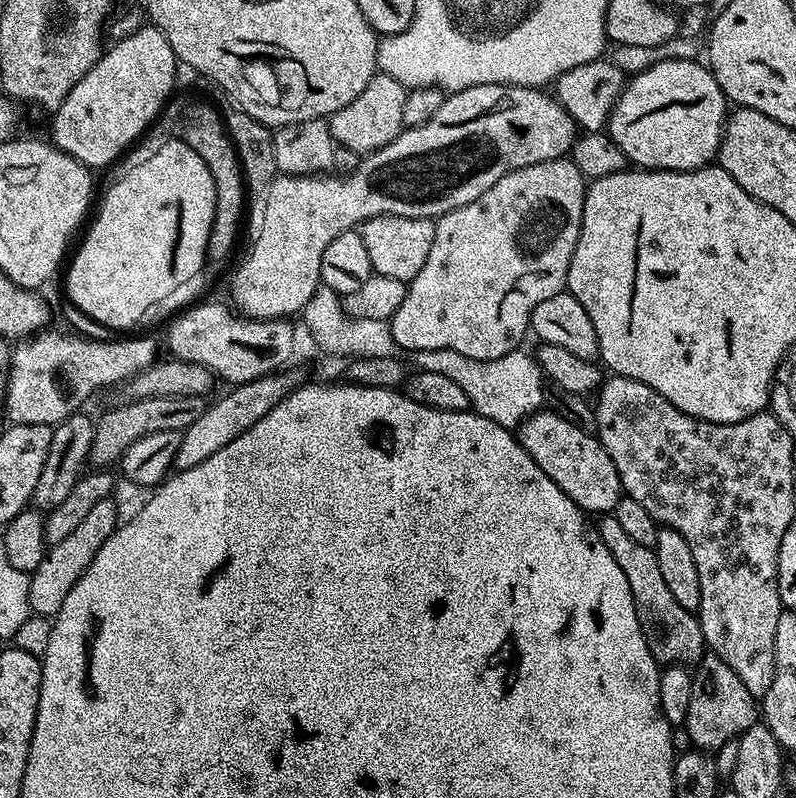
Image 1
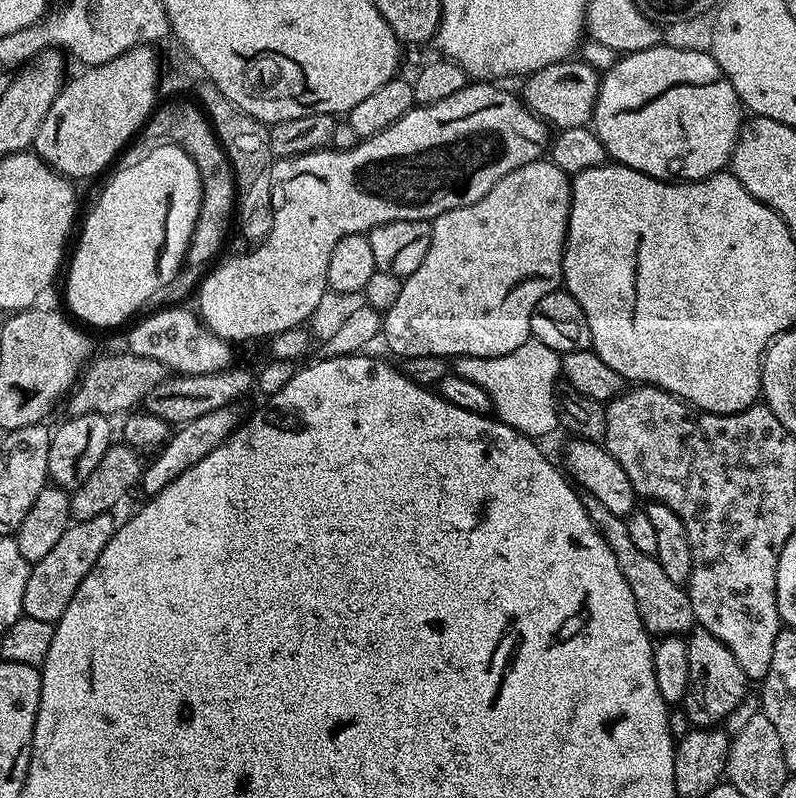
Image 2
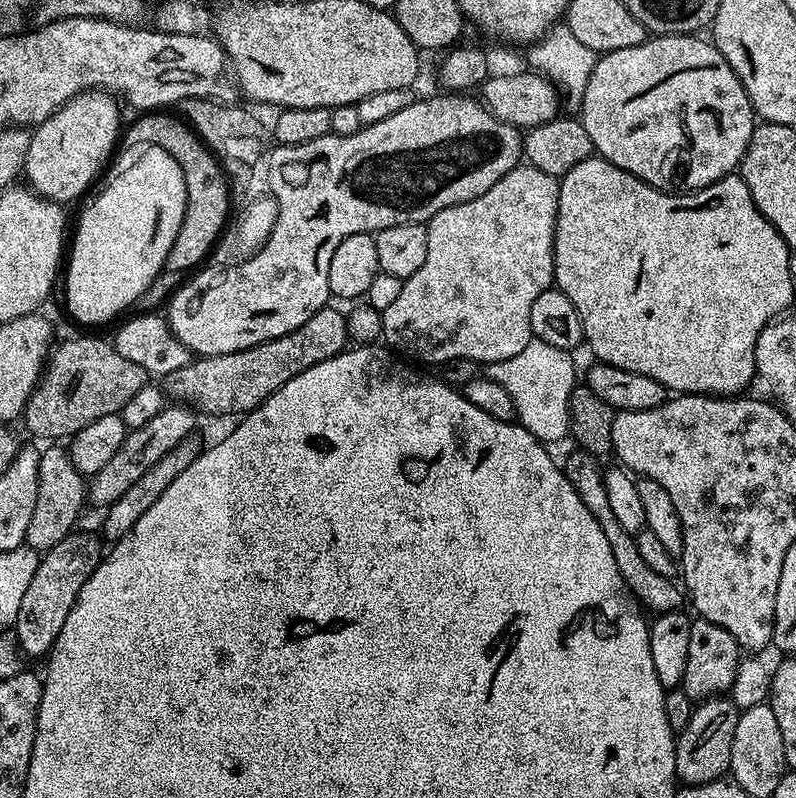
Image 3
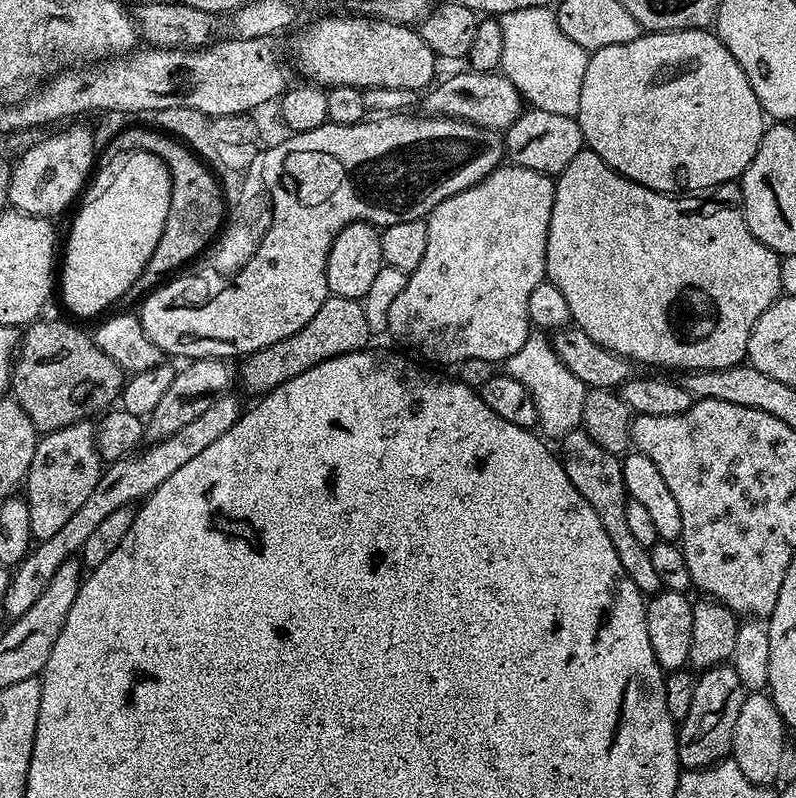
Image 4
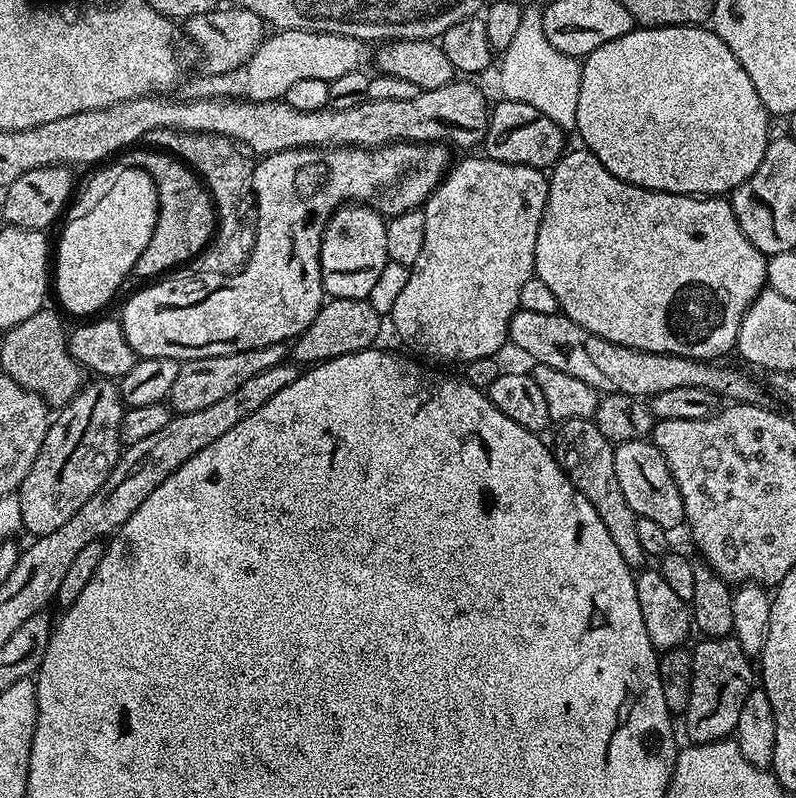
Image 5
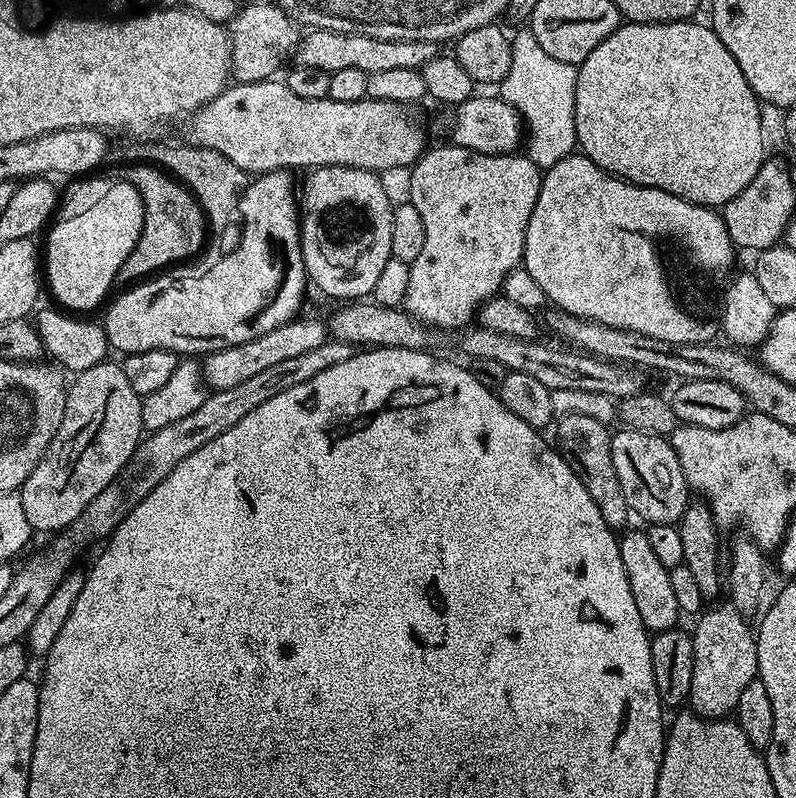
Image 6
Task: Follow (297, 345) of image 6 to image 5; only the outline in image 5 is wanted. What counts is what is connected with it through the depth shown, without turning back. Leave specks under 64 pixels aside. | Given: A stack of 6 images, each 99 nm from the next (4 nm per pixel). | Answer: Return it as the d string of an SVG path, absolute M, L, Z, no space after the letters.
M271 344L258 350L242 350L238 354L183 361L180 365L178 378L174 381L174 386L170 386L167 403L170 405L171 411L176 414L206 410L206 406L214 406L214 402L226 398L226 394L238 390L238 386L242 382L254 378L254 374L262 374L262 370L270 370L270 366L283 364L285 360L285 345Z

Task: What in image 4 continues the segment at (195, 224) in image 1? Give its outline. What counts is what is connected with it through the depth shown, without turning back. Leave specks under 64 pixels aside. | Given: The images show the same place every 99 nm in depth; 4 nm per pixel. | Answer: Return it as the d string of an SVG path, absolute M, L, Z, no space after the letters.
M131 152L119 164L116 177L77 214L68 236L68 249L62 252L64 304L76 316L99 317L115 300L122 299L136 279L145 275L150 254L154 254L154 246L166 230L170 174L162 158Z

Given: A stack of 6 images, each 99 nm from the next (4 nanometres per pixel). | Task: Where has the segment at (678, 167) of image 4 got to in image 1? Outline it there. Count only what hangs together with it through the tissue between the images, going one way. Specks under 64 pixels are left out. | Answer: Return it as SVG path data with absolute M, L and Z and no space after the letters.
M699 59L667 60L635 73L625 83L618 102L612 107L606 131L618 150L622 150L629 165L637 169L692 172L696 168L709 167L717 159L729 111L729 101L718 86L711 68Z

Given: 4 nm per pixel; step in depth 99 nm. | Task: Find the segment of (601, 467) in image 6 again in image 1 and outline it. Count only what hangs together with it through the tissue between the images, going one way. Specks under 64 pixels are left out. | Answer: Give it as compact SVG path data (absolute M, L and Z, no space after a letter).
M604 514L599 517L598 531L606 550L618 562L622 574L626 574L626 582L630 582L630 594L634 598L634 610L638 614L638 626L646 638L646 646L657 665L671 666L682 664L692 666L705 655L706 645L700 629L700 621L693 613L688 612L671 596L658 567L655 551L639 542L633 542L626 529L618 522L615 514Z

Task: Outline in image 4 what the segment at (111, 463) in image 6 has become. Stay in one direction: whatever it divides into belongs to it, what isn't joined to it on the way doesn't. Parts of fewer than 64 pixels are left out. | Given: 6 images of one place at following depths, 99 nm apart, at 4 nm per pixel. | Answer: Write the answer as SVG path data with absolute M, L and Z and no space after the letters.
M79 420L65 428L41 435L36 442L34 458L26 477L26 499L30 510L30 530L37 541L58 534L78 506L90 498L90 490L98 486L102 471L100 452L96 449L96 428L87 420Z

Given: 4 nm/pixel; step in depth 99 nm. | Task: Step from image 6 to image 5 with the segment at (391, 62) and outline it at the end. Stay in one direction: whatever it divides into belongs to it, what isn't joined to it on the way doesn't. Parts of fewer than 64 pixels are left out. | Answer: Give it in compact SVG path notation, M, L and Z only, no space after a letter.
M289 28L276 30L265 35L264 41L258 46L258 50L254 50L254 54L242 66L238 66L229 72L203 74L204 76L196 76L193 80L188 81L185 79L182 96L185 100L283 101L286 90L290 90L290 86L294 86L294 82L302 82L305 78L332 81L341 78L344 74L367 69L367 64L370 64L373 56L373 49L365 41L358 38L350 38L342 34L330 34L329 32L311 32L310 30L290 30Z

